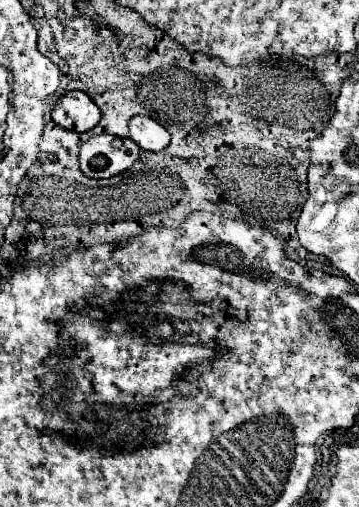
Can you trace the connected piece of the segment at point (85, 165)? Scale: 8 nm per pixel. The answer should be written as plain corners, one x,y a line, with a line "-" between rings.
96,135
80,147
80,169
86,177
108,179
134,165
140,147
130,137

